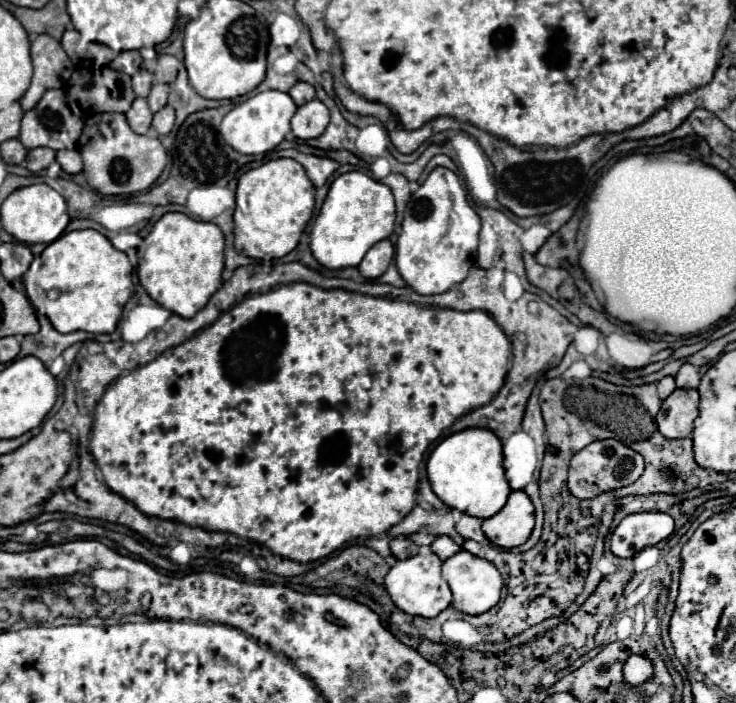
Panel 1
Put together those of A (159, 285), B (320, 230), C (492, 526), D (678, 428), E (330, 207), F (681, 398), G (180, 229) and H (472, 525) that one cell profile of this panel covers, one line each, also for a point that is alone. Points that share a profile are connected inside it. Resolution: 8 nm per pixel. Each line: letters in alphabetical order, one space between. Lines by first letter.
A G
B E
C
D F
H

